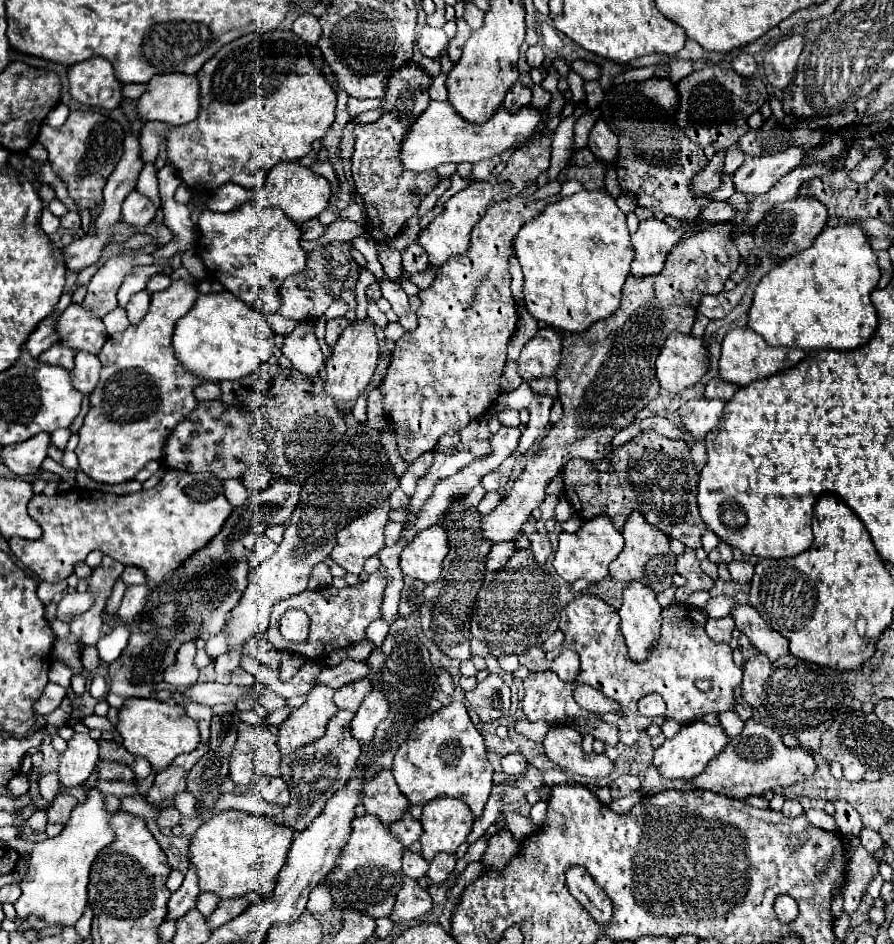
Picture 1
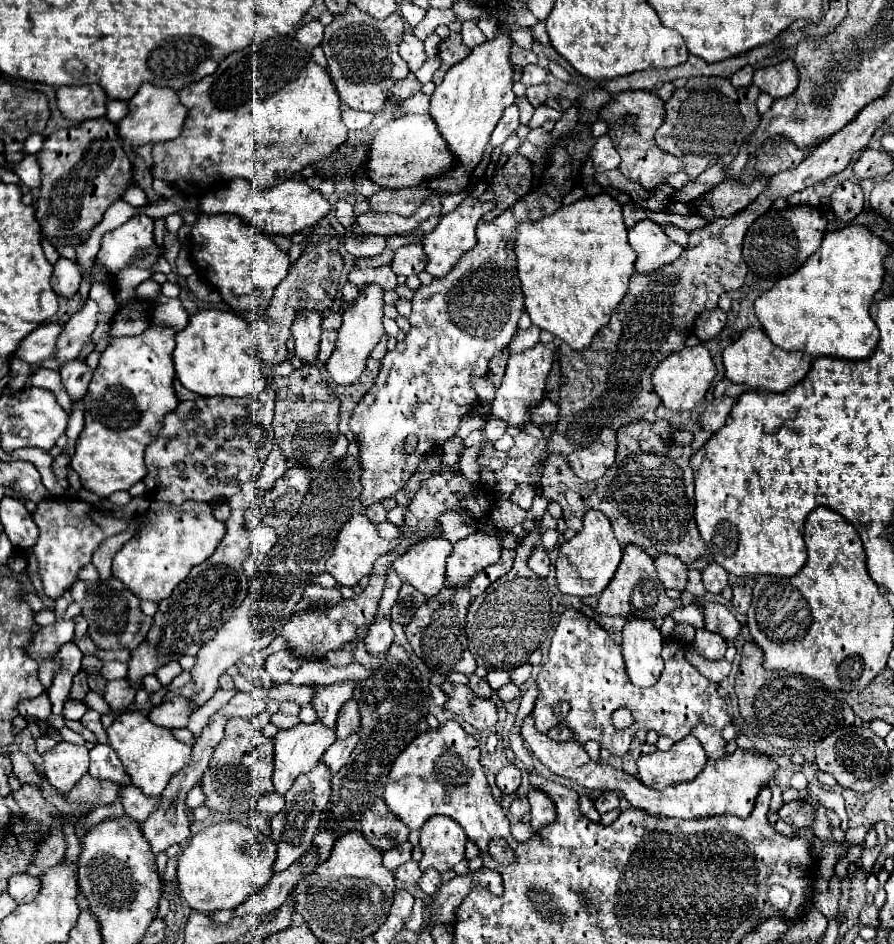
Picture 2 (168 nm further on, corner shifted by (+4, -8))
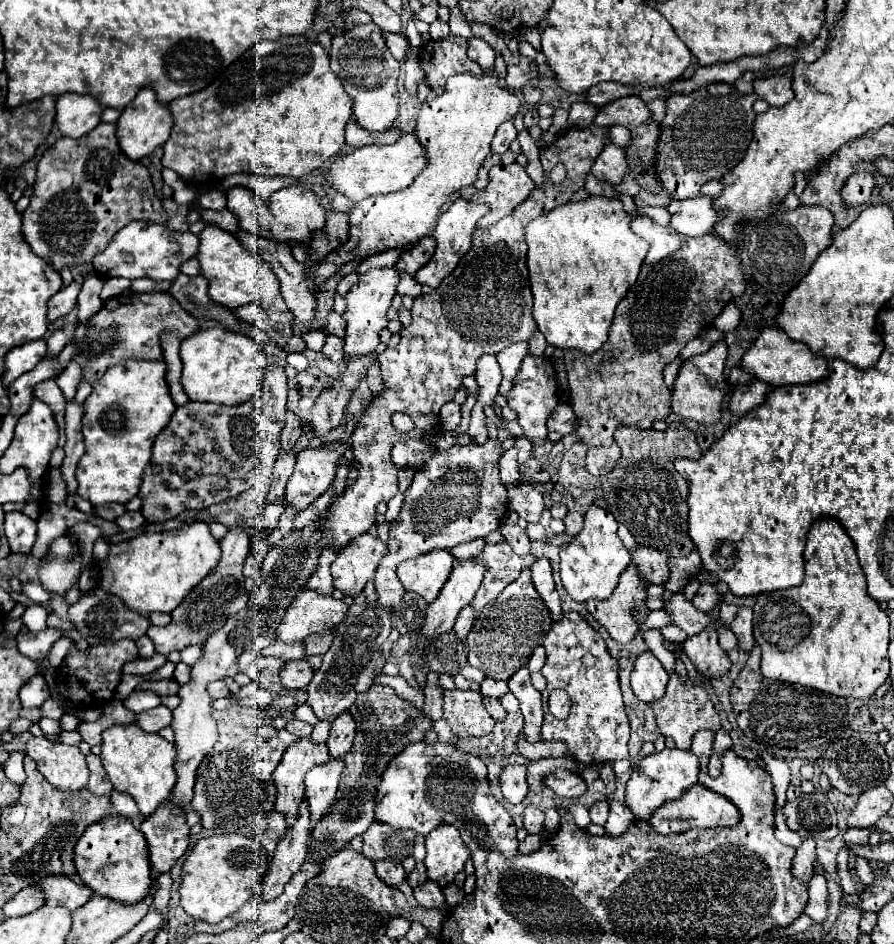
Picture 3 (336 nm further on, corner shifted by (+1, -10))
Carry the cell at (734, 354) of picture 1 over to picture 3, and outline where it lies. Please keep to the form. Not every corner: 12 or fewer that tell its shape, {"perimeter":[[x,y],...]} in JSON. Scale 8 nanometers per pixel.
{"perimeter":[[766,326],[740,368],[772,388],[828,376],[828,360]]}

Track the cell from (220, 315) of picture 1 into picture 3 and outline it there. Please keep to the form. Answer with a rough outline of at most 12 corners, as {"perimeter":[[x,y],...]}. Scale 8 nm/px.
{"perimeter":[[248,334],[182,342],[190,400],[232,406],[260,394],[266,356]]}

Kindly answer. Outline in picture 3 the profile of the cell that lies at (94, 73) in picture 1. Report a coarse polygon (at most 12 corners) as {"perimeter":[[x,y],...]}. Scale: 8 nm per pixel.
{"perimeter":[[94,96],[56,98],[62,136],[80,138],[100,124]]}

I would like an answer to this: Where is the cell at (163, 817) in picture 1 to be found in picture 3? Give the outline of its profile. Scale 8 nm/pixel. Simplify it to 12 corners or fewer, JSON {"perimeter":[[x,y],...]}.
{"perimeter":[[172,800],[140,830],[150,862],[168,872],[188,848],[186,808]]}

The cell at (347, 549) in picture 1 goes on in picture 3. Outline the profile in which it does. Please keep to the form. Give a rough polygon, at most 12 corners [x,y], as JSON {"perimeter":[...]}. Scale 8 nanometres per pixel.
{"perimeter":[[354,538],[330,566],[334,588],[350,596],[374,580],[386,544]]}

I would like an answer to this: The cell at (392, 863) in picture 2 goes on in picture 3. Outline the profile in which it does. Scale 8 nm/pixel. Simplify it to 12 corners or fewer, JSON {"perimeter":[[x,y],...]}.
{"perimeter":[[392,860],[376,862],[376,874],[390,886],[406,880],[404,866]]}

